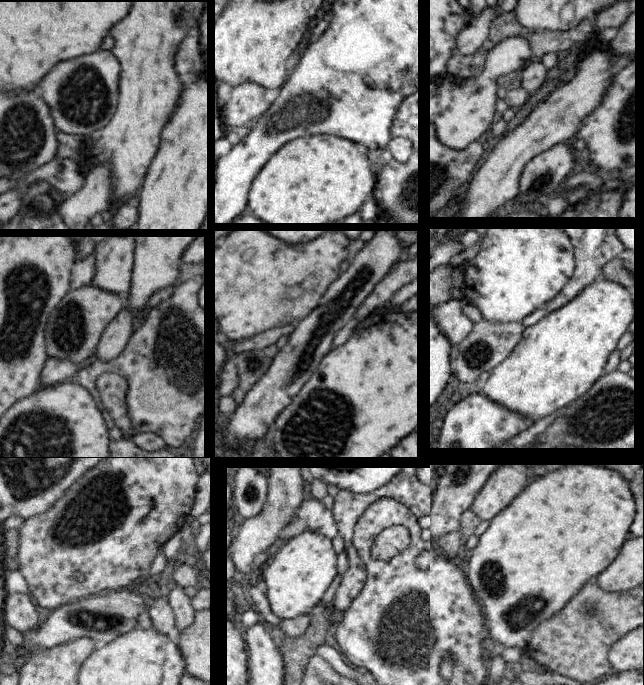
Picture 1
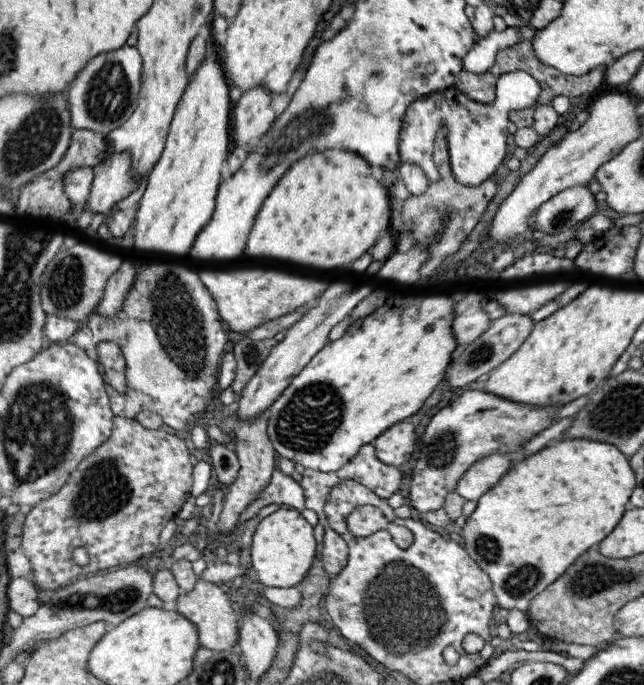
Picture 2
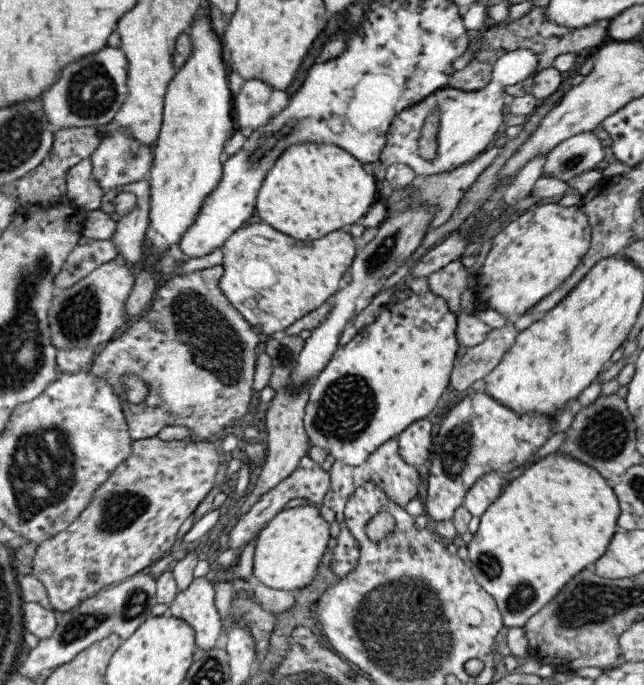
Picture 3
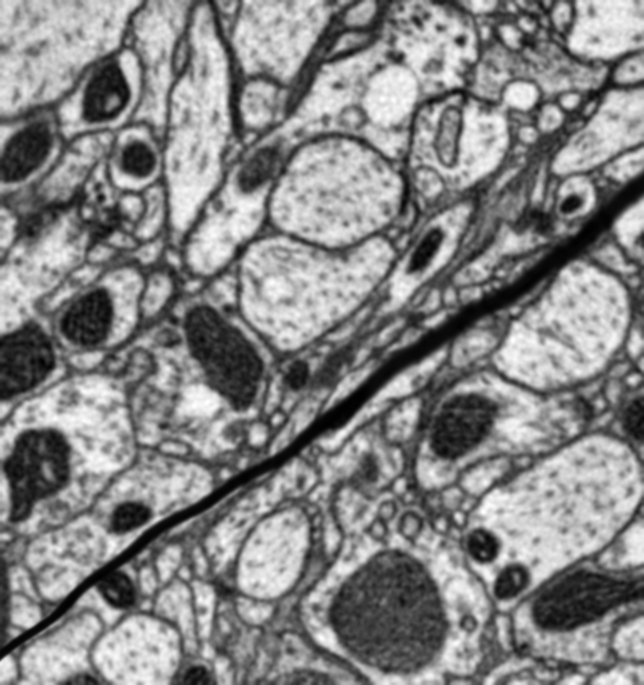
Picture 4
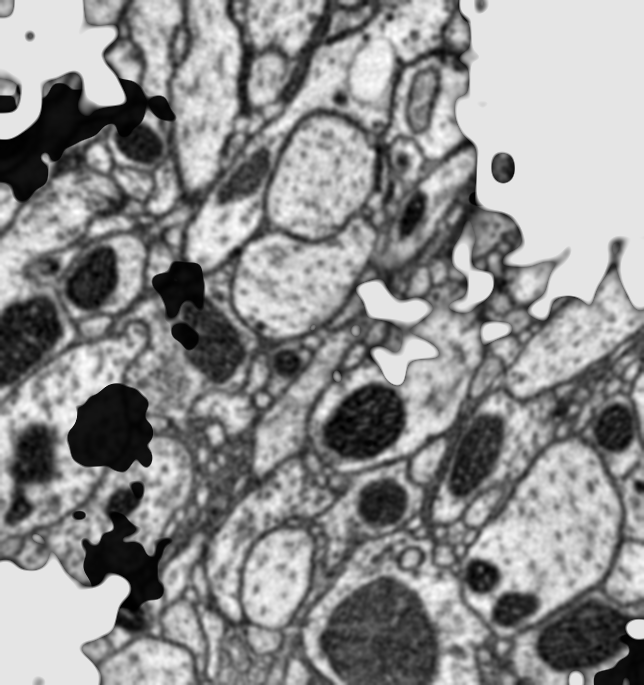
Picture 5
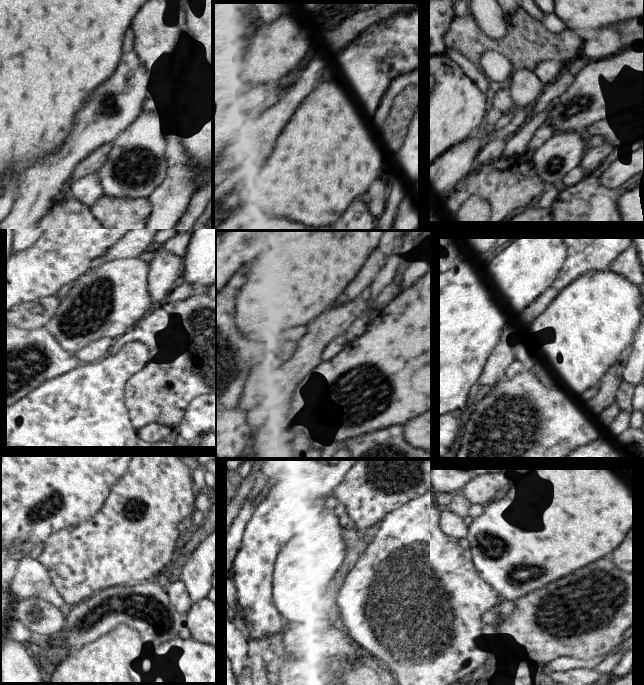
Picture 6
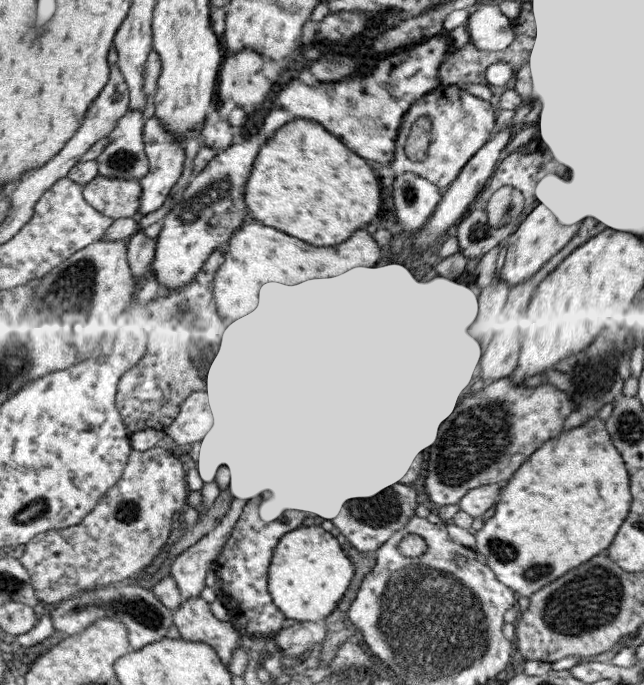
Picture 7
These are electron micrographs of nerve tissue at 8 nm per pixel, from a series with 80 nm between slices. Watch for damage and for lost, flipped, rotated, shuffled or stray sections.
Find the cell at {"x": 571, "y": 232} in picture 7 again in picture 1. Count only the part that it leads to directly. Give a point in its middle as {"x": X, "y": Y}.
{"x": 524, "y": 261}

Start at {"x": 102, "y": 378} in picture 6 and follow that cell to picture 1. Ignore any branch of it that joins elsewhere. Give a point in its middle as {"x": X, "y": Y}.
{"x": 43, "y": 446}

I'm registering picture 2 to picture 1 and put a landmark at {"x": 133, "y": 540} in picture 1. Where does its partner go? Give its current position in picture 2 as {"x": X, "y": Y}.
{"x": 136, "y": 522}

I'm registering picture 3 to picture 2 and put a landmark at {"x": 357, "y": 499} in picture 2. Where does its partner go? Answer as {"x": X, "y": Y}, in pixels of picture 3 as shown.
{"x": 378, "y": 502}

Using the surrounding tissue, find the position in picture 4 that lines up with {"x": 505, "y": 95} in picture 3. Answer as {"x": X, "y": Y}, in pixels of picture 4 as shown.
{"x": 516, "y": 120}

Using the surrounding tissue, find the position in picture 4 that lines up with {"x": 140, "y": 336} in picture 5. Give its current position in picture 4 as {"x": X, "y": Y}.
{"x": 147, "y": 363}

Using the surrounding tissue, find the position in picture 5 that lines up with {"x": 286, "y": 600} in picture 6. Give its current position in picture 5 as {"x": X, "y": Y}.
{"x": 251, "y": 600}

